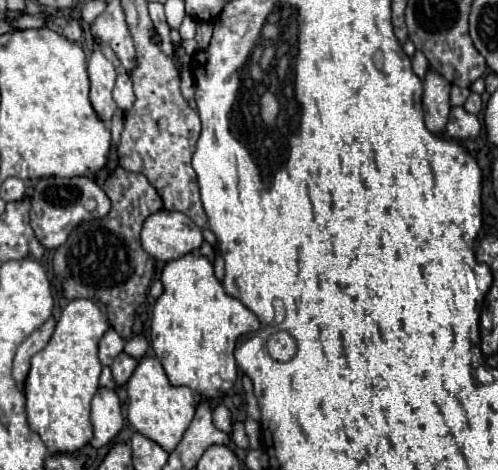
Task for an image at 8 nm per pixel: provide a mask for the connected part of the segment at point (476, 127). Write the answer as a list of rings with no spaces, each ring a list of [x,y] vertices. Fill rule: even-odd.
[[[451,108],[449,122],[447,122],[447,136],[453,140],[475,140],[479,136],[481,124],[477,116],[465,112],[463,108]]]

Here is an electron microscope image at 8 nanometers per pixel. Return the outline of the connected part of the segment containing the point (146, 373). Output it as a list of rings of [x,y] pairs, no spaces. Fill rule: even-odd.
[[[145,356],[139,360],[133,376],[127,382],[127,394],[129,394],[129,408],[127,408],[129,424],[143,436],[151,438],[153,442],[159,442],[163,450],[173,452],[195,416],[197,404],[193,392],[185,386],[179,388],[171,386],[161,362],[157,358]]]

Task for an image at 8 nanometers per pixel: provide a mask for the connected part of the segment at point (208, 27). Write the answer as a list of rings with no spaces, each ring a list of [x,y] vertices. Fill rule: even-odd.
[[[199,22],[197,24],[197,42],[199,42],[201,50],[205,50],[209,46],[211,36],[213,36],[213,24],[211,22]]]

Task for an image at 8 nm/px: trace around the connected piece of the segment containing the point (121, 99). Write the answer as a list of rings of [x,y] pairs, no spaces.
[[[125,70],[119,72],[119,76],[117,76],[115,90],[113,90],[113,100],[117,102],[117,106],[121,110],[129,110],[135,102],[135,92],[133,92],[133,86],[131,86],[131,78]]]

